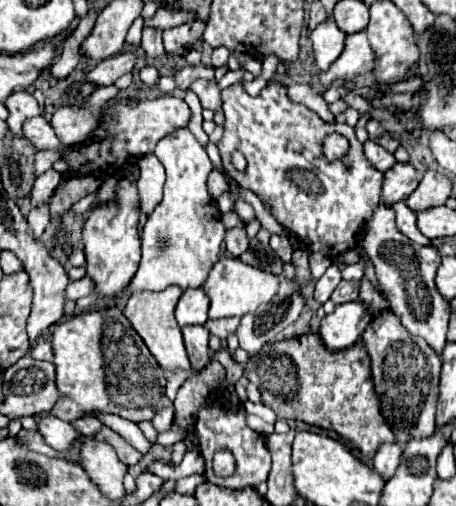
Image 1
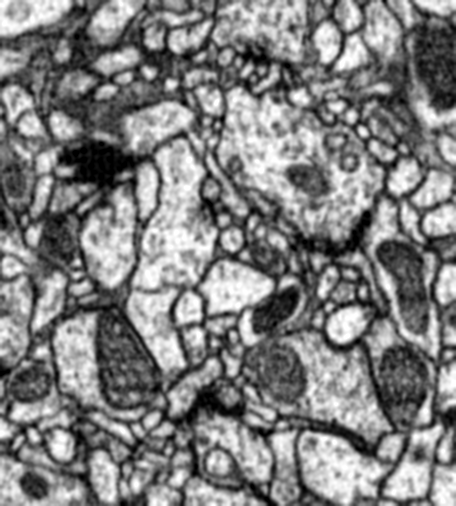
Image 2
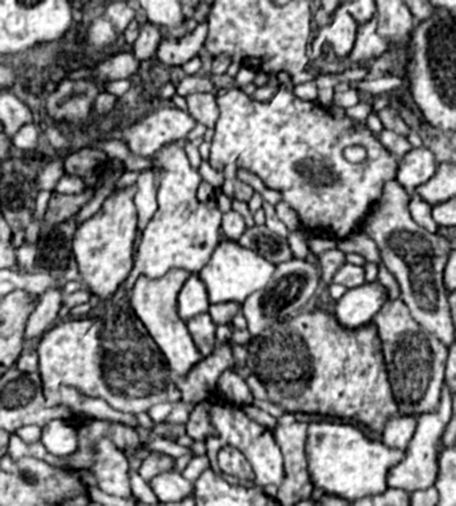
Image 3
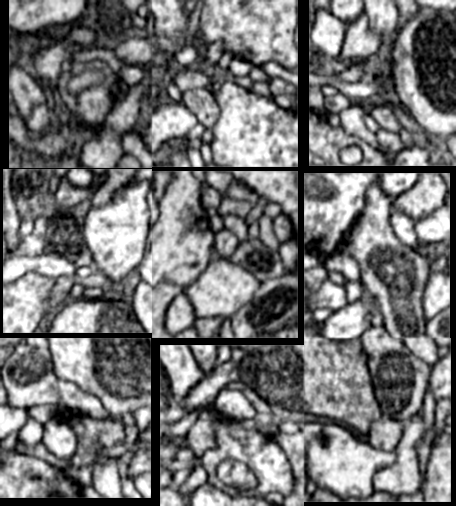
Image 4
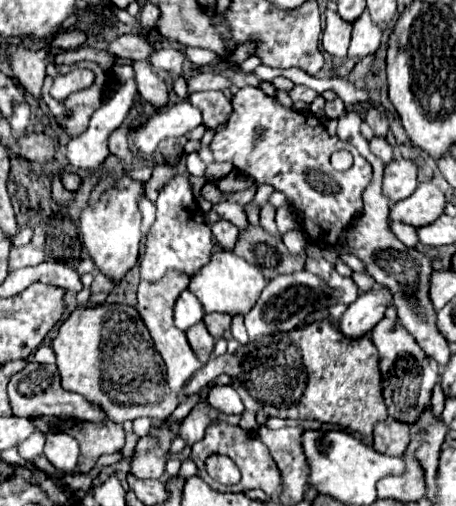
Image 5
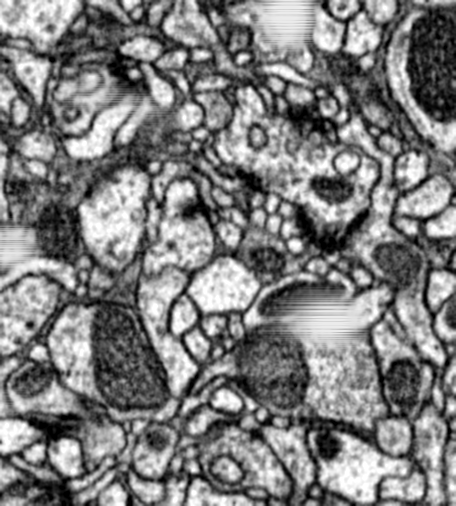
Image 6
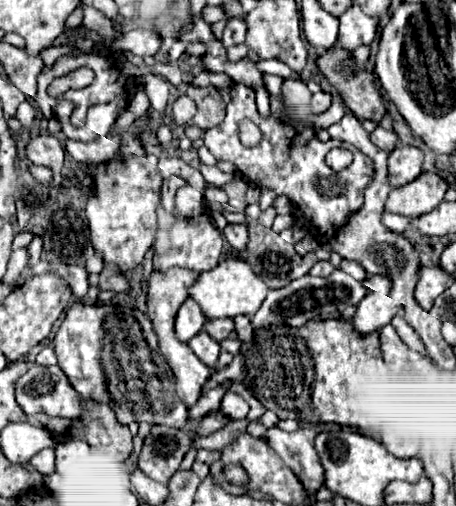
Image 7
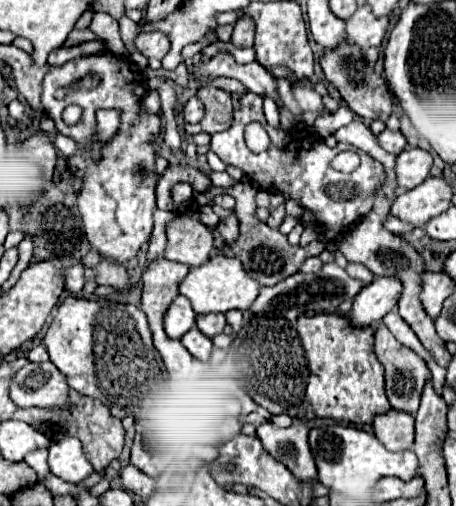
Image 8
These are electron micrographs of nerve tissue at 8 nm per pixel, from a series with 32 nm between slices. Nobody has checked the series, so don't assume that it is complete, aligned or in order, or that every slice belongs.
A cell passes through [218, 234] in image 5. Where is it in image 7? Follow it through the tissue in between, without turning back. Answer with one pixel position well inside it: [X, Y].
[237, 235]

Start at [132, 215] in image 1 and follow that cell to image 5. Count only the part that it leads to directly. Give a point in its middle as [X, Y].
[111, 233]

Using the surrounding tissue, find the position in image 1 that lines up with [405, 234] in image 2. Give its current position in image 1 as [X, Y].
[403, 234]

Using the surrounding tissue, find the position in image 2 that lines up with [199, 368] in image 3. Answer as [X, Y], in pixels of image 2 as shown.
[190, 378]

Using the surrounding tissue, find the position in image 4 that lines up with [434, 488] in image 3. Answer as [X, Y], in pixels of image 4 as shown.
[419, 492]

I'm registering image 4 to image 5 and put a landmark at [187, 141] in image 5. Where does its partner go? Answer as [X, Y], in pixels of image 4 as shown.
[188, 141]

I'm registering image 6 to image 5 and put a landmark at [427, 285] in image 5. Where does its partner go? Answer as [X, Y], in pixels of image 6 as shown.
[426, 284]

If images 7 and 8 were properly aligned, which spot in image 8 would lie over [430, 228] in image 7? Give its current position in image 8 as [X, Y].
[437, 232]

